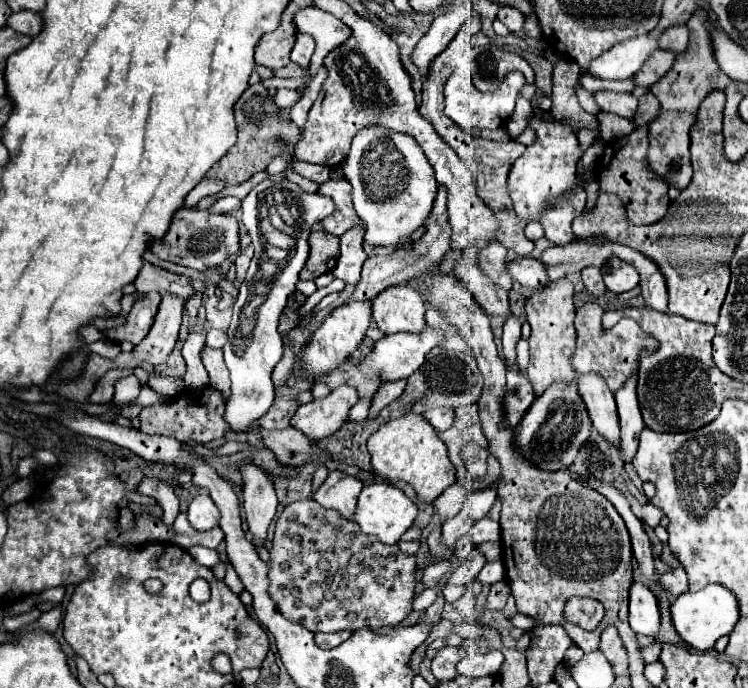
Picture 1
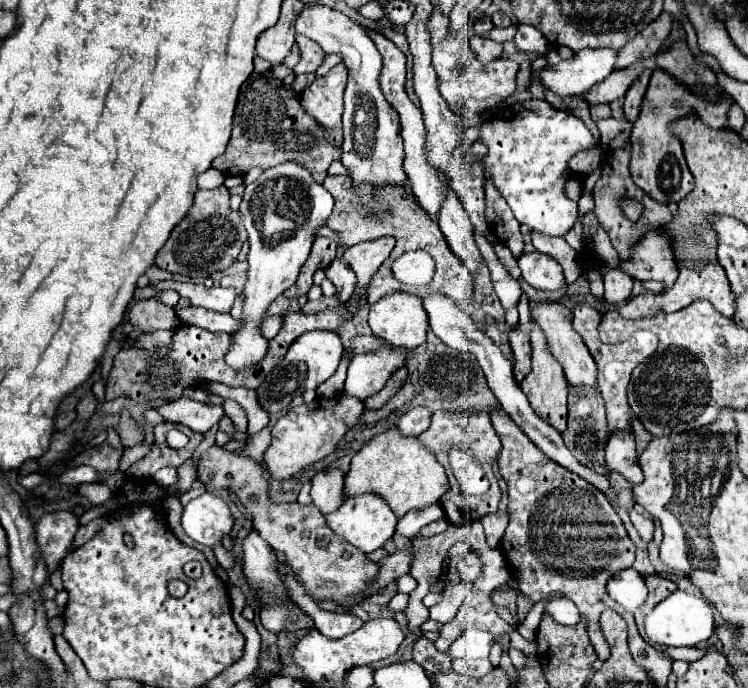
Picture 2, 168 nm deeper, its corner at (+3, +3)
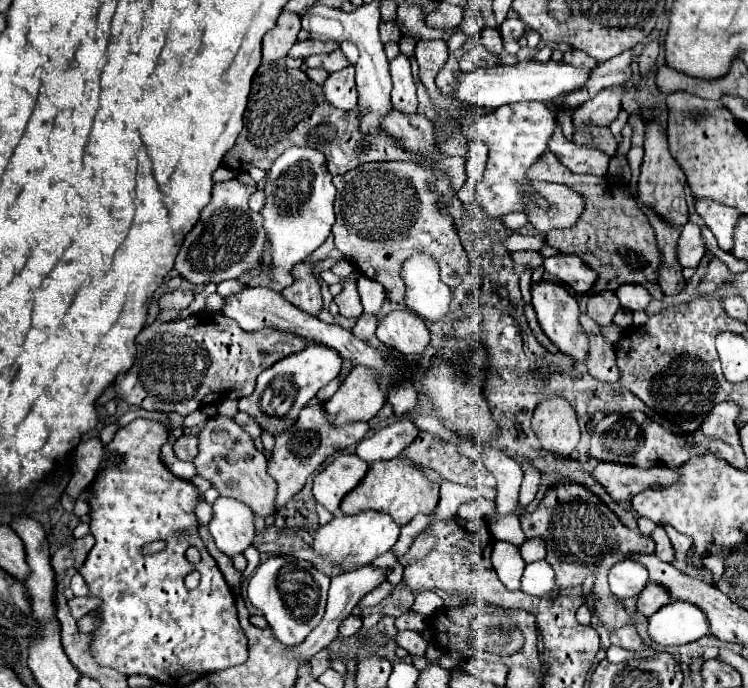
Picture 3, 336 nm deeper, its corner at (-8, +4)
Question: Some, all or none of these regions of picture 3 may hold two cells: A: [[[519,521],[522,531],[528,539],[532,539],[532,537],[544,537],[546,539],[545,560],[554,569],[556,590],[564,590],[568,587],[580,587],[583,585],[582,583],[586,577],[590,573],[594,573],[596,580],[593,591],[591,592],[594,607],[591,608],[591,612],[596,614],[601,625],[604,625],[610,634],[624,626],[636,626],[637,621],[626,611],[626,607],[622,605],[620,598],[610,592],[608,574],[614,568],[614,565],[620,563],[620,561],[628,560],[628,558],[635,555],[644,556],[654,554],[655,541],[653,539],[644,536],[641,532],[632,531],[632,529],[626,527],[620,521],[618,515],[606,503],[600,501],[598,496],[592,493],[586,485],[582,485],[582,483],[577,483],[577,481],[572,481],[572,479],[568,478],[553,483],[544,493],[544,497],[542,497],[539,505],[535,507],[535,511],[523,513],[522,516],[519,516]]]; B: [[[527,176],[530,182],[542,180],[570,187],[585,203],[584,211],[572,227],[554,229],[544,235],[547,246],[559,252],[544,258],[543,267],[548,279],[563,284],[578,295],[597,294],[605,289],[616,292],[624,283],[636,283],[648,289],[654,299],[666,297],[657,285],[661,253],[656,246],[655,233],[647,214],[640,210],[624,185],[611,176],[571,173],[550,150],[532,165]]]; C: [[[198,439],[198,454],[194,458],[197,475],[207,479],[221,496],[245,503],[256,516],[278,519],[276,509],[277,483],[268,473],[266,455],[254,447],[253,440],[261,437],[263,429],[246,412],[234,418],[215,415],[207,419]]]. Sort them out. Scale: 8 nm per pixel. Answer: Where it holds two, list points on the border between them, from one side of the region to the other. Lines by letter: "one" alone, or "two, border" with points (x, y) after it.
A: one
B: two, border (559, 254), (562, 252), (575, 254), (595, 273), (596, 278), (591, 292)
C: two, border (234, 418), (243, 429), (253, 439)

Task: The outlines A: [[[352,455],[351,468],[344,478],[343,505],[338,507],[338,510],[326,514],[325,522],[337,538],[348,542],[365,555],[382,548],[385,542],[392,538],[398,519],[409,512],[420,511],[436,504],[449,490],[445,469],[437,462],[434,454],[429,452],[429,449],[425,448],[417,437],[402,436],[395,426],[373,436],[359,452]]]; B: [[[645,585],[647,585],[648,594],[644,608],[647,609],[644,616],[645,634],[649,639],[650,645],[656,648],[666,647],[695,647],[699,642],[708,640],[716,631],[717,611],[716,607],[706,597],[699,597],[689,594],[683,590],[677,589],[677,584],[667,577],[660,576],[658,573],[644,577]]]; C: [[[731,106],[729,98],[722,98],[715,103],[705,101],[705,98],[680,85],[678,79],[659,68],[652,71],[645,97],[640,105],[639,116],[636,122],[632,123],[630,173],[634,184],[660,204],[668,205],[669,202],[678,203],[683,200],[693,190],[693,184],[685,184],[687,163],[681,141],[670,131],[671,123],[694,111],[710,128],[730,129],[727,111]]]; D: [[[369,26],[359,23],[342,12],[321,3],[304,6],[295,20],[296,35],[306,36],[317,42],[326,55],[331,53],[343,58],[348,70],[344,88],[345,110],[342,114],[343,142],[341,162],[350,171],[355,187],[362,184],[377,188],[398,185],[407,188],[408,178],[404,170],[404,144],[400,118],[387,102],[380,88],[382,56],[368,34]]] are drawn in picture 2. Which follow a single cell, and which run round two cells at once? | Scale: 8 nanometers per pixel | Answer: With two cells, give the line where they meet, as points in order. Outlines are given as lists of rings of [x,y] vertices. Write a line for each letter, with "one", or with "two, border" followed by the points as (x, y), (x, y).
A: two, border (345, 499), (361, 493), (374, 493), (384, 499), (397, 519)
B: two, border (677, 590), (675, 589), (647, 610)
C: one
D: one

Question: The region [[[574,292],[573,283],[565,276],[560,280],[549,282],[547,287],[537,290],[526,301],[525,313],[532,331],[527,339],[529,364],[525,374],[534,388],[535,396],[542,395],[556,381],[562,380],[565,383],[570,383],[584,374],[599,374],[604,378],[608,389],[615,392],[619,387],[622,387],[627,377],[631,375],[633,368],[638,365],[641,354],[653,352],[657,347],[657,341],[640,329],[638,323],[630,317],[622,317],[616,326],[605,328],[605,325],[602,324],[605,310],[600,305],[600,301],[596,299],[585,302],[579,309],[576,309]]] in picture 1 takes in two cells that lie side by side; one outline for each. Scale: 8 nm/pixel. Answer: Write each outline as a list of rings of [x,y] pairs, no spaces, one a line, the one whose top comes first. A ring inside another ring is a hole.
[[[567,276],[560,280],[549,282],[547,287],[537,290],[526,301],[525,313],[530,323],[531,333],[529,343],[529,364],[526,375],[534,388],[535,396],[542,395],[556,381],[570,383],[577,379],[572,370],[571,358],[576,350],[577,335],[574,327],[576,307],[574,305],[574,285]]]
[[[596,299],[590,300],[576,310],[574,327],[577,344],[572,354],[571,367],[576,372],[577,378],[584,374],[599,374],[604,378],[608,389],[615,392],[622,387],[633,368],[638,365],[641,354],[656,349],[657,341],[640,329],[638,323],[630,317],[622,317],[616,326],[605,328],[602,324],[605,310],[599,302]]]

